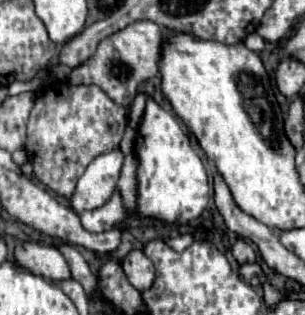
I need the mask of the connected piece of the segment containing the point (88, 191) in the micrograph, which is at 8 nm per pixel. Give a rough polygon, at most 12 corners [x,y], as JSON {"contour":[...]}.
{"contour":[[124,154],[94,158],[70,196],[78,214],[112,198]]}

